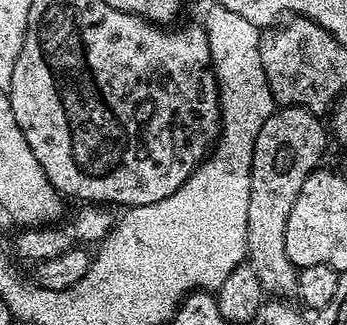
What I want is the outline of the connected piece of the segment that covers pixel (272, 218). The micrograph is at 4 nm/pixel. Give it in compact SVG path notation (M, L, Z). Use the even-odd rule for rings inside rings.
M280 107L262 123L258 139L254 139L252 174L250 175L250 211L248 212L247 260L258 271L258 279L265 287L277 289L284 299L295 294L292 276L298 270L286 255L286 219L294 211L294 199L302 191L302 183L321 164L324 144L330 141L329 134L319 116L308 109Z

